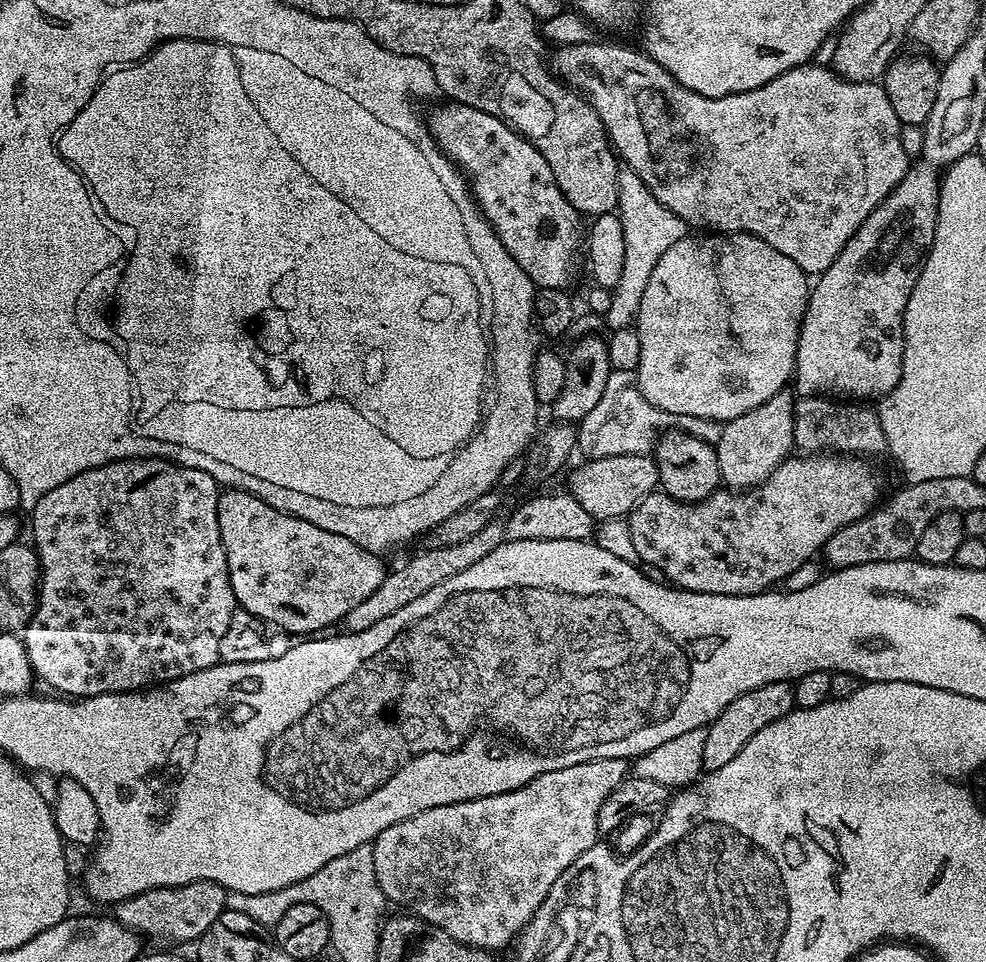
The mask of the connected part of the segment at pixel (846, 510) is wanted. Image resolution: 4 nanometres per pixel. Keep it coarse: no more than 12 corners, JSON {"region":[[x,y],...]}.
{"region":[[796,454],[754,490],[627,517],[687,592],[755,596],[877,507],[864,458]]}

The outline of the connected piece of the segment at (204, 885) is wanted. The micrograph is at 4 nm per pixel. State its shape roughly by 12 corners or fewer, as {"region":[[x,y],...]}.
{"region":[[209,880],[146,890],[114,919],[141,937],[199,940],[226,910]]}

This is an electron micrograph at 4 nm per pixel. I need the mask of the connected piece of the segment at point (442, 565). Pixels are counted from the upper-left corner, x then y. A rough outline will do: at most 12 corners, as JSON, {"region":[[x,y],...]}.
{"region":[[491,520],[474,538],[425,547],[385,575],[344,616],[349,632],[370,630],[402,606],[470,570],[506,539]]}

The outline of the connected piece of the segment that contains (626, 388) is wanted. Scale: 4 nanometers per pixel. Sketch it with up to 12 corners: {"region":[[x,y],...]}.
{"region":[[612,370],[577,425],[589,460],[647,455],[673,422],[713,446],[723,421],[647,402],[635,372]]}

